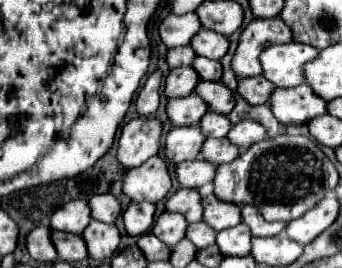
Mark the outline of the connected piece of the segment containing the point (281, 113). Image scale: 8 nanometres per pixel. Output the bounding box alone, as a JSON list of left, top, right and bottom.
[270,84,326,126]

